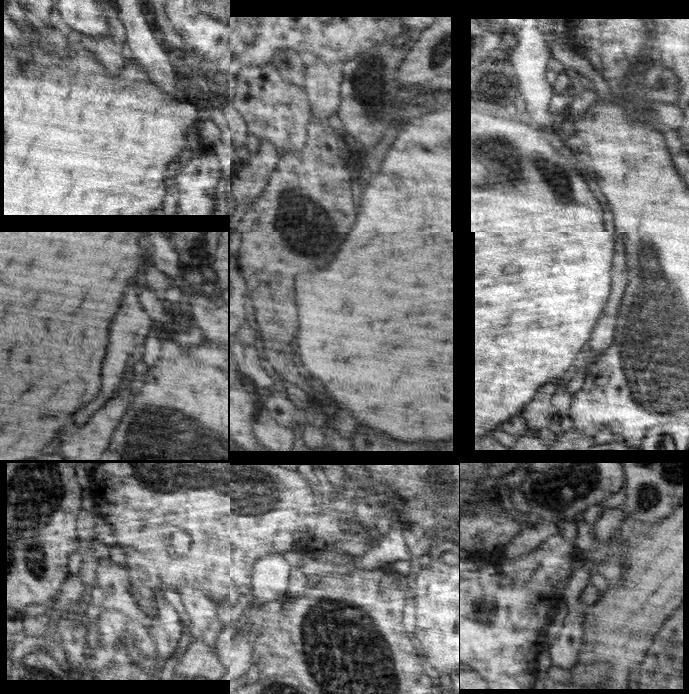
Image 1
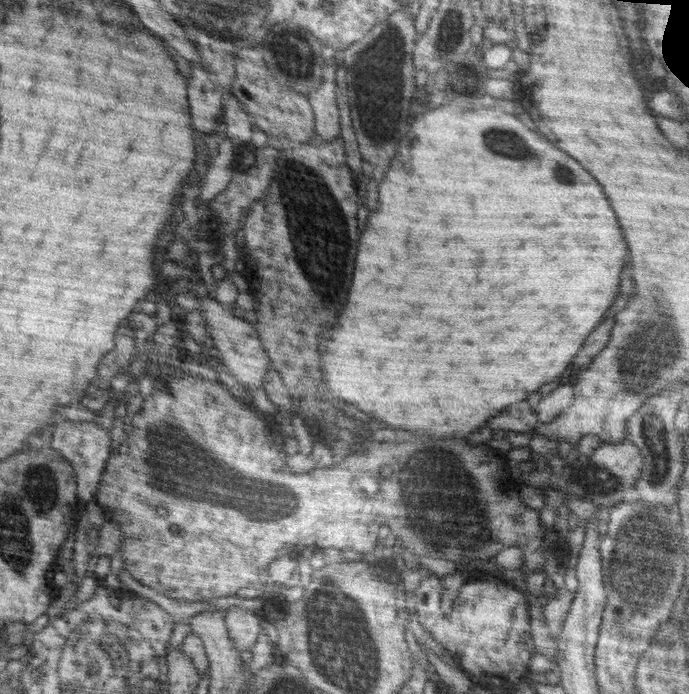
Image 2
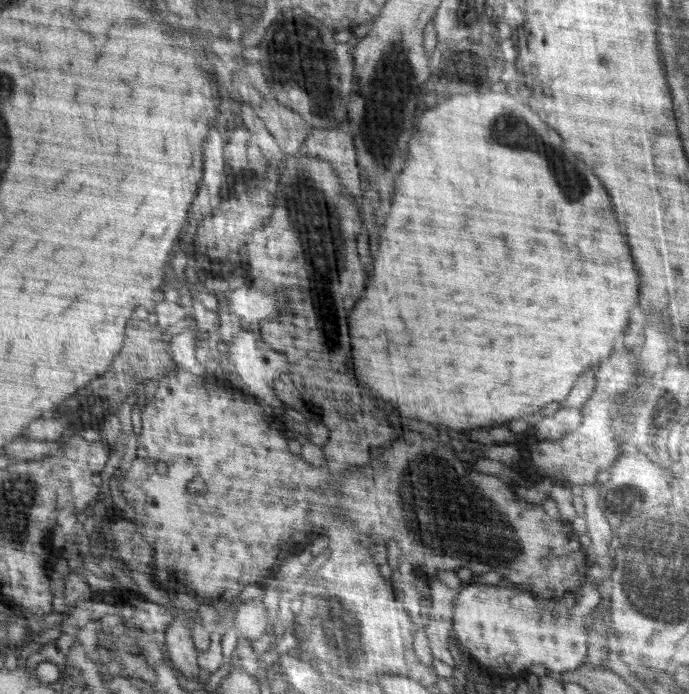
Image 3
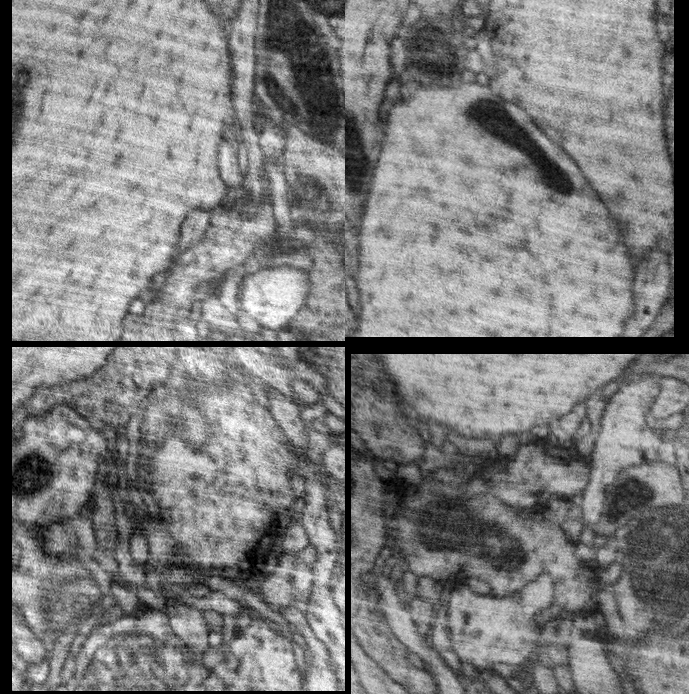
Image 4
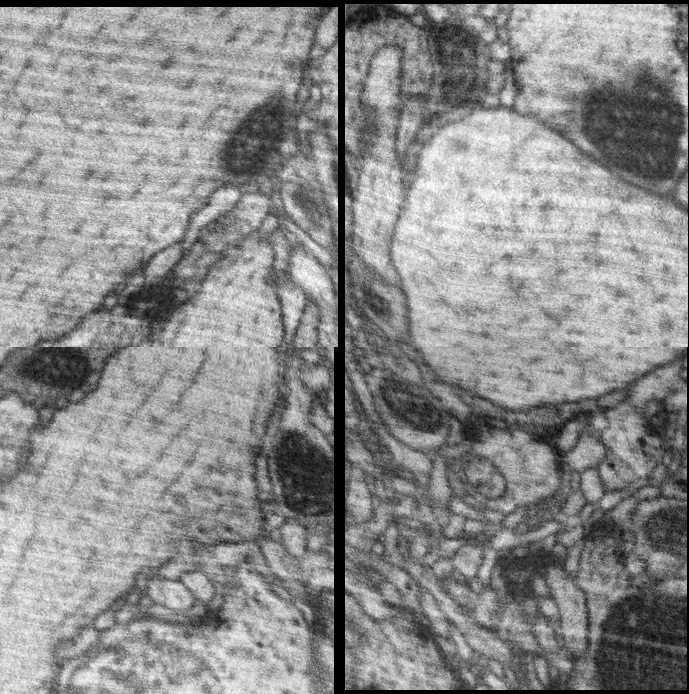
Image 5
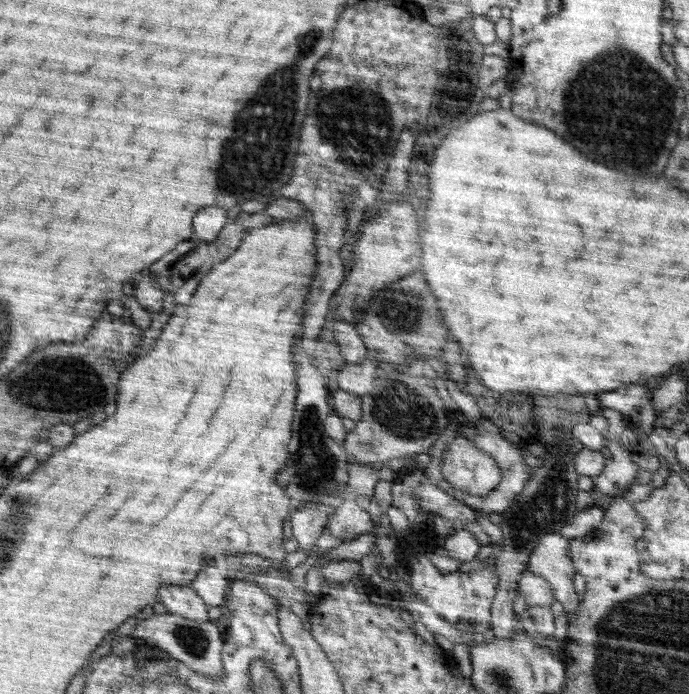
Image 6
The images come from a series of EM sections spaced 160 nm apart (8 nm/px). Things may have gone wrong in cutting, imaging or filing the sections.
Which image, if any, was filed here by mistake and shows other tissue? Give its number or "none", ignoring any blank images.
none

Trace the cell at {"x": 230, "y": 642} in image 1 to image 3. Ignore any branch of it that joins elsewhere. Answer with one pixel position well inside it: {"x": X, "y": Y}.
{"x": 251, "y": 623}

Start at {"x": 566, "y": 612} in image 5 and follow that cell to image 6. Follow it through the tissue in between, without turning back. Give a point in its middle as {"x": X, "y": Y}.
{"x": 551, "y": 558}

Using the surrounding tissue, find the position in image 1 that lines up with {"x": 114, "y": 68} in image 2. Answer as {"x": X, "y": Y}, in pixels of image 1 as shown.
{"x": 129, "y": 68}

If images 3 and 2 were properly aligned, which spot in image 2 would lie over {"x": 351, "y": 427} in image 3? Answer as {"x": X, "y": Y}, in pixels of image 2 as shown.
{"x": 354, "y": 435}

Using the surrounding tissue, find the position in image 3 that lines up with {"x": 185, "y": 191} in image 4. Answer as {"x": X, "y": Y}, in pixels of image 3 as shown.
{"x": 185, "y": 197}

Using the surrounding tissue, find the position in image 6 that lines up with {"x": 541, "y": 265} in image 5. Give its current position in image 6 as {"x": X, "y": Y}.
{"x": 541, "y": 252}

